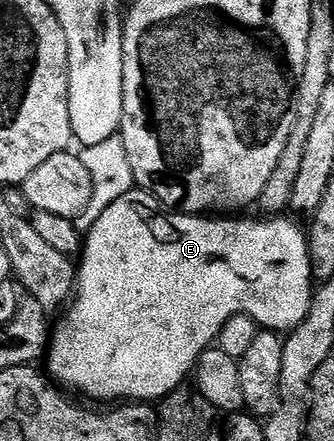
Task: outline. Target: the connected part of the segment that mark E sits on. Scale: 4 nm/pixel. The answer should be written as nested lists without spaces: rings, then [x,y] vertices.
[[[133,187],[129,193],[122,195],[122,199],[110,203],[110,207],[102,211],[102,219],[98,219],[98,223],[87,230],[82,256],[78,261],[74,296],[63,314],[65,317],[61,319],[60,326],[57,329],[55,326],[50,333],[50,344],[46,350],[47,376],[57,386],[77,394],[85,393],[86,396],[93,397],[96,400],[93,402],[96,403],[152,403],[167,397],[169,393],[177,392],[187,377],[189,380],[190,374],[196,368],[197,359],[219,338],[222,327],[226,327],[226,319],[241,313],[250,315],[250,319],[254,319],[257,326],[264,331],[296,329],[310,311],[314,292],[308,234],[303,228],[299,229],[288,215],[268,215],[260,219],[264,221],[255,221],[252,217],[244,216],[248,215],[193,215],[183,211],[169,211],[152,194],[139,187]]]

